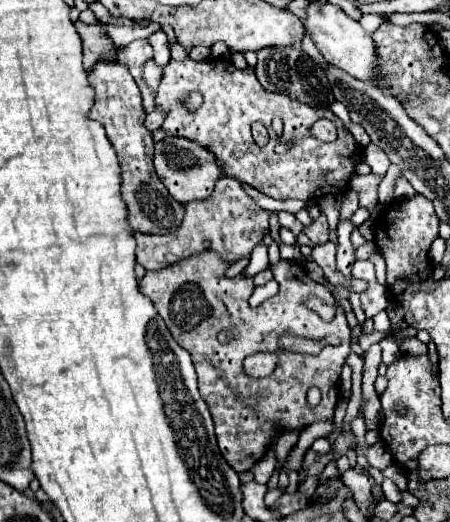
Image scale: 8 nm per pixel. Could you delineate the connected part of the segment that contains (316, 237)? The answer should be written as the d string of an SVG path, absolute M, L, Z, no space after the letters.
M320 214L320 218L314 220L308 228L304 226L302 232L304 232L314 244L324 244L324 242L328 242L328 230L324 230L324 224L328 224L328 222L326 222L326 216Z

